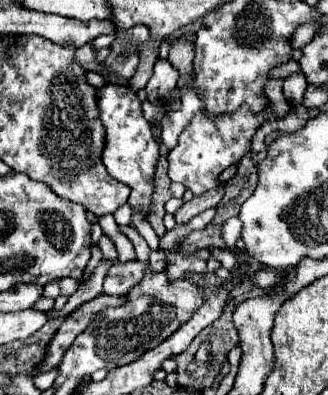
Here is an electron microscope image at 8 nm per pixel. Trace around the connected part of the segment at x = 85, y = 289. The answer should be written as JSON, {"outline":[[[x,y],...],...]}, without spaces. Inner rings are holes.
{"outline":[[[101,260],[99,266],[91,272],[89,280],[85,280],[85,282],[79,286],[79,290],[77,290],[73,296],[69,296],[69,302],[65,304],[65,308],[63,308],[63,310],[49,310],[49,316],[67,316],[67,314],[71,314],[75,308],[79,308],[81,304],[85,304],[85,302],[93,300],[95,296],[99,296],[99,294],[101,294],[101,288],[103,288],[105,274],[107,274],[107,270],[109,270],[109,264],[113,264],[113,262],[115,262],[115,260]]]}

